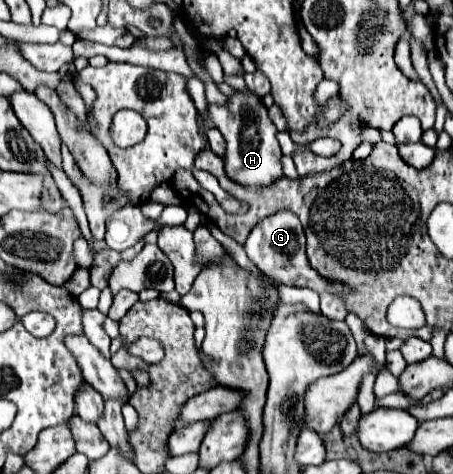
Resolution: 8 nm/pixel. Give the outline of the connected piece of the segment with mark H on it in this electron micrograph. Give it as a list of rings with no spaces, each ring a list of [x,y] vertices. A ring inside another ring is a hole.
[[[237,91],[229,95],[225,105],[211,105],[209,117],[217,125],[217,129],[223,133],[227,141],[227,153],[225,153],[225,171],[227,175],[247,187],[263,187],[271,185],[275,179],[283,177],[281,169],[281,147],[275,139],[277,127],[267,115],[267,107],[263,105],[261,97],[247,91]]]

